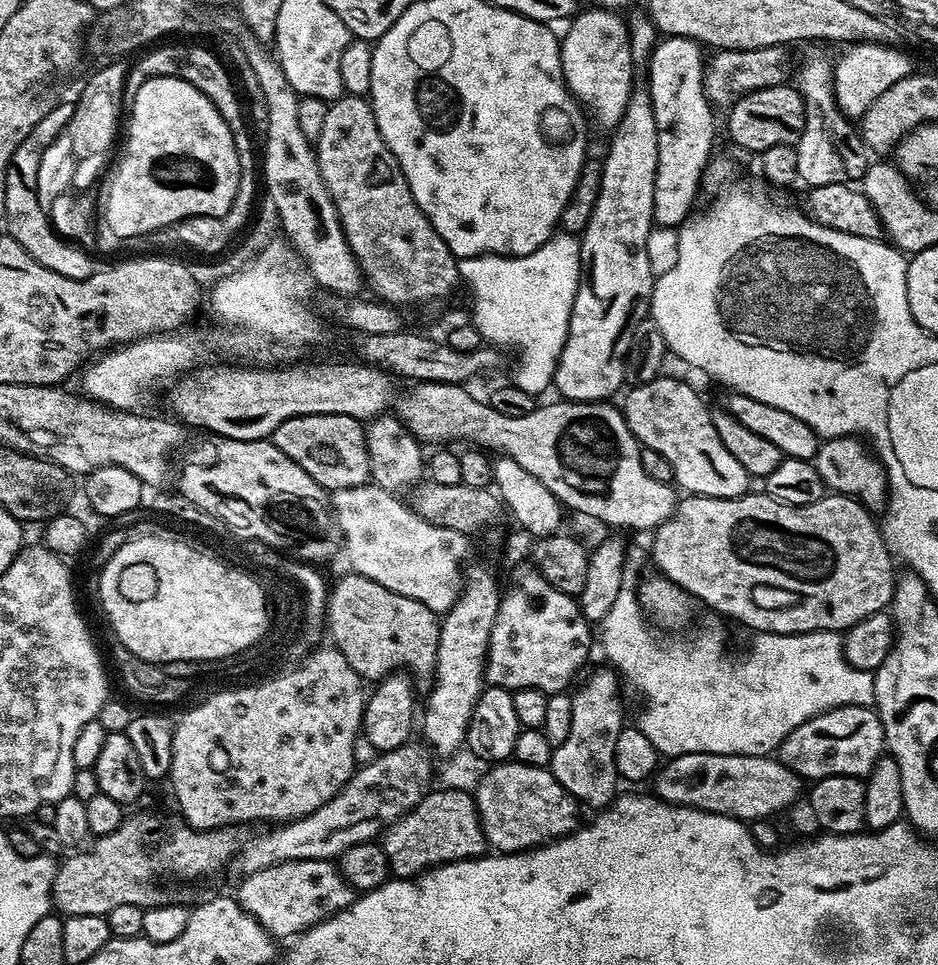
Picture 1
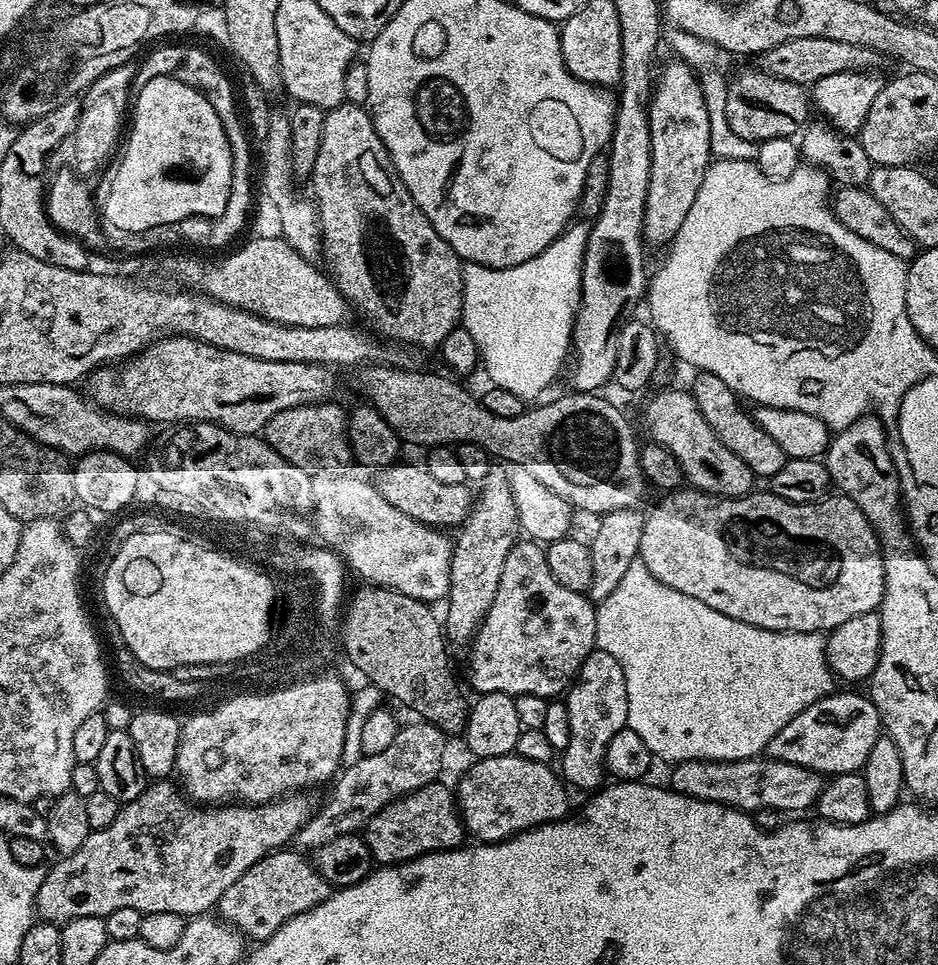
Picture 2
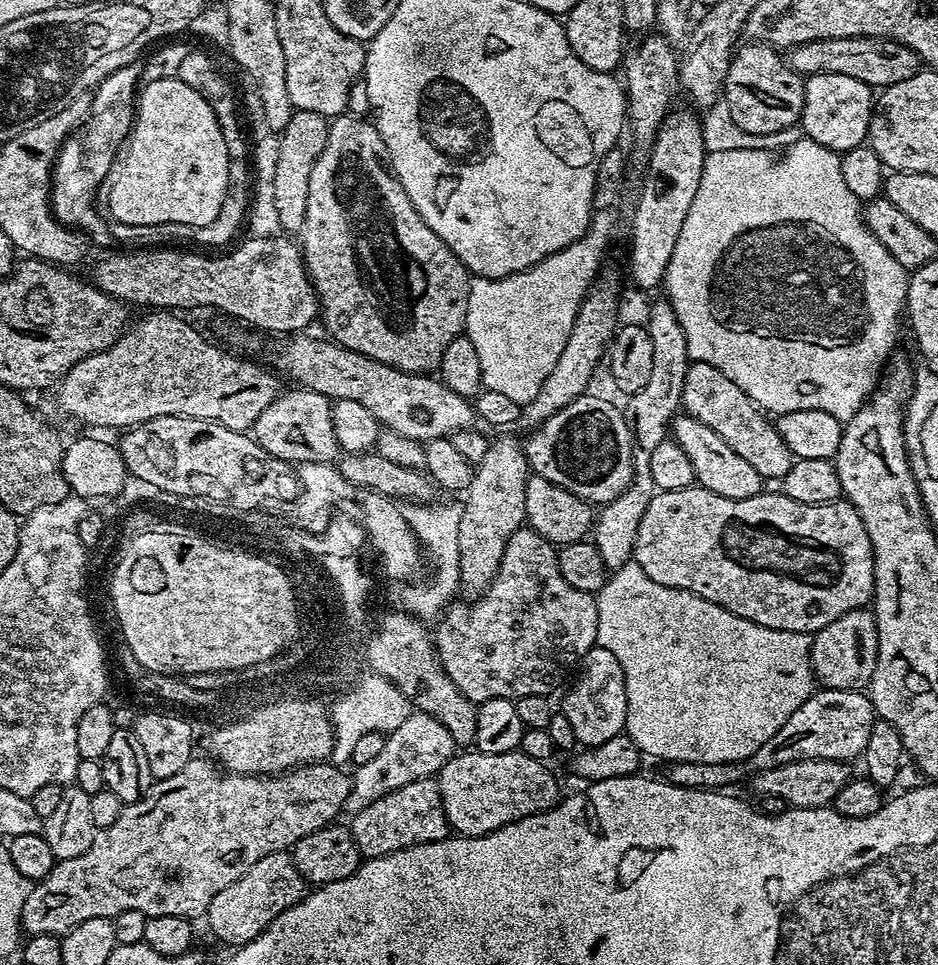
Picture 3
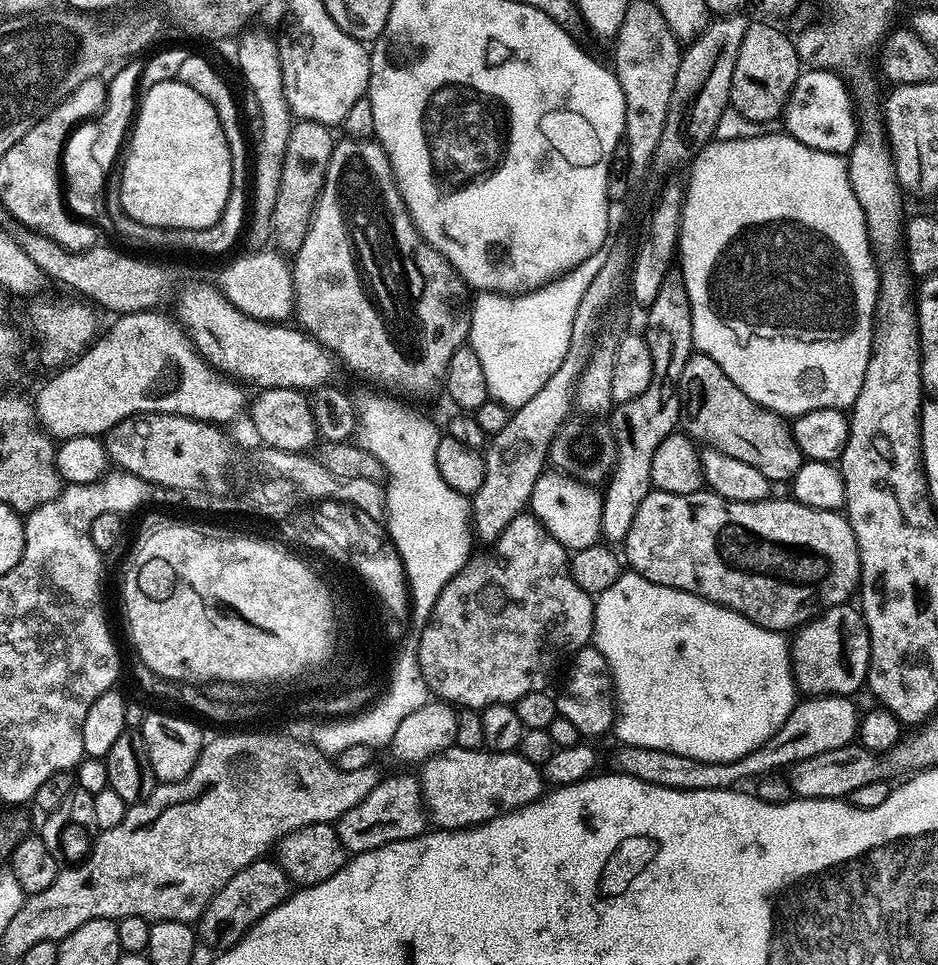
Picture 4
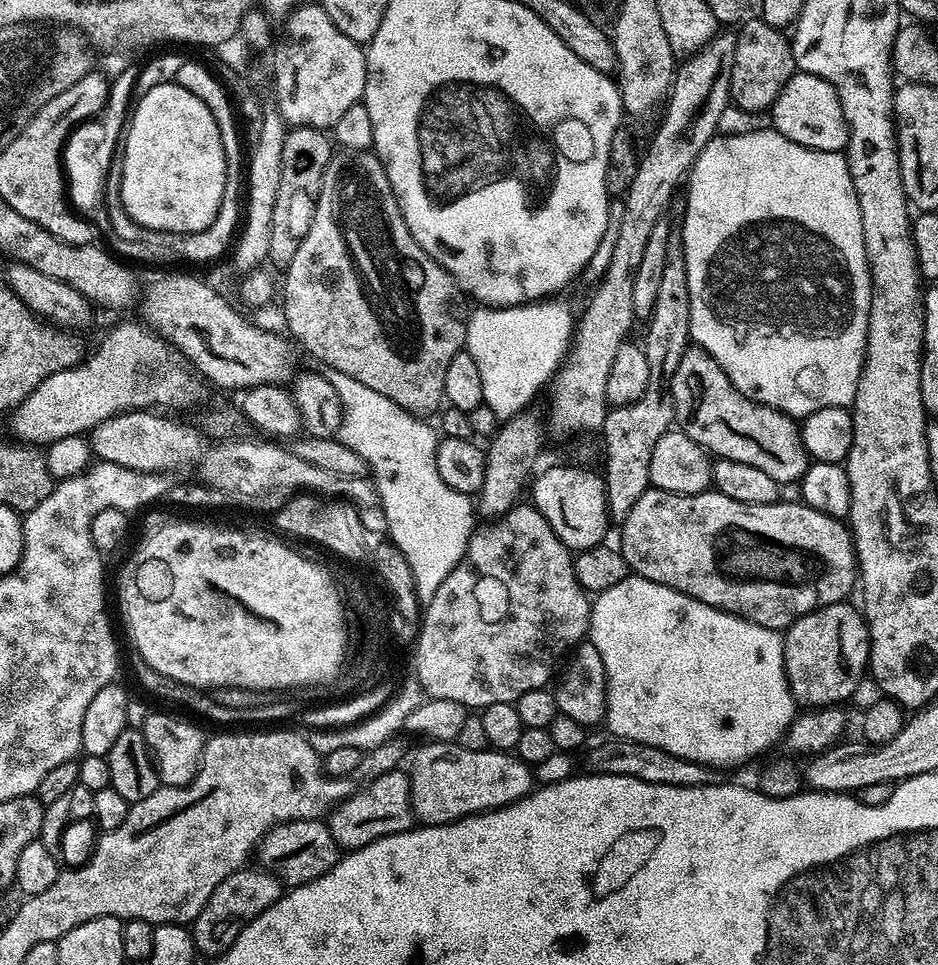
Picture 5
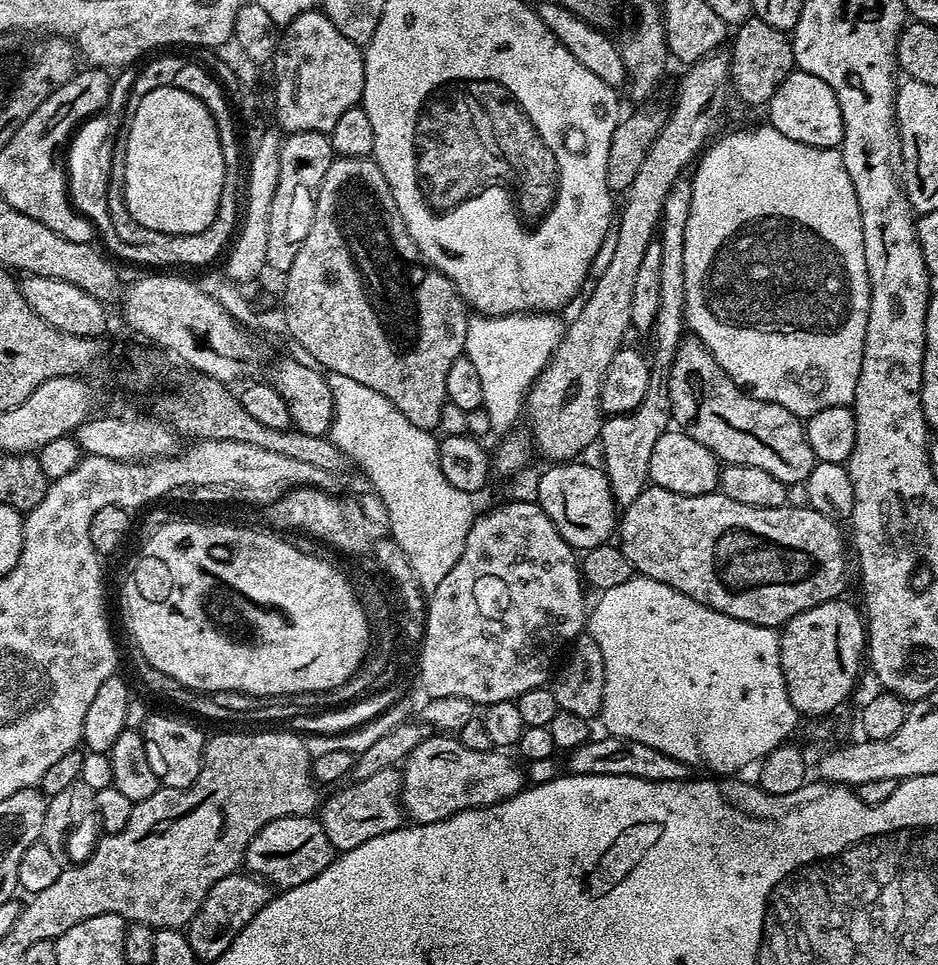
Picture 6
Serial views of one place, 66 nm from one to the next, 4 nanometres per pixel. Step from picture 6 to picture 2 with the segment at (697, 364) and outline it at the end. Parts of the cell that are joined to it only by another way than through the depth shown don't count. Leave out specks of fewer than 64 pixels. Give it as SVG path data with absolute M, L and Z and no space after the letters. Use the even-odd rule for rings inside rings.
M697 371L695 376L696 381L690 385L692 397L694 402L698 402L698 410L702 414L702 418L706 418L710 430L714 430L714 434L718 434L722 446L726 446L726 450L738 454L738 458L742 458L742 462L746 462L746 466L752 471L753 477L770 478L774 474L778 474L778 470L782 470L786 459L782 446L778 446L778 442L774 442L774 438L770 438L770 434L766 434L766 430L762 430L762 426L758 426L755 415L748 413L747 416L740 409L741 397L732 392L730 386L726 386L726 382L722 382L722 378L718 378L714 374Z

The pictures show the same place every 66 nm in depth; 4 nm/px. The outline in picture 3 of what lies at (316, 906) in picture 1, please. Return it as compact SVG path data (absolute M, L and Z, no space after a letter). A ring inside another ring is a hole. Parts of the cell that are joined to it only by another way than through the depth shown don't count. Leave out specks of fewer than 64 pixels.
M288 852L266 854L266 858L258 858L254 866L239 880L226 886L225 890L210 902L205 912L206 921L211 932L227 947L237 948L262 934L278 914L290 910L306 895L306 882L302 874L294 866Z

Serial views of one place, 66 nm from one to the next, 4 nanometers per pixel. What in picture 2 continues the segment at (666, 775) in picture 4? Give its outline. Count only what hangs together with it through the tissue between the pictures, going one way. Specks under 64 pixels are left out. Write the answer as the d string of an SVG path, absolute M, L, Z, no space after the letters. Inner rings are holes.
M833 690L818 702L806 706L806 710L794 714L794 718L790 718L790 722L786 722L786 726L782 726L774 738L770 738L766 749L767 759L790 762L828 778L847 772L860 772L871 747L882 734L880 715L867 695L840 691Z

